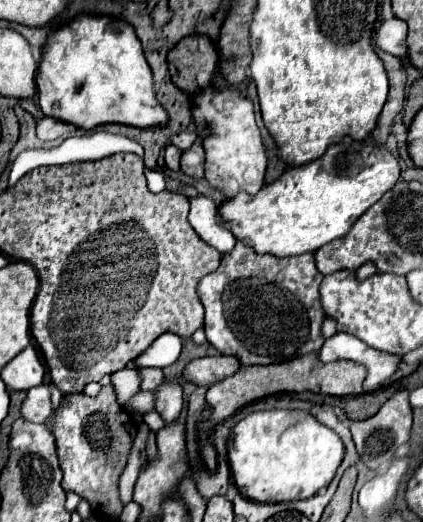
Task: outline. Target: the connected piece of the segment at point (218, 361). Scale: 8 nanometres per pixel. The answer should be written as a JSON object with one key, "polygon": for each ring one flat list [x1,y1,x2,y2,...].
{"polygon":[[206,356,192,360,186,370,184,378,194,382,196,386,212,386,240,368,240,360,232,356]]}

